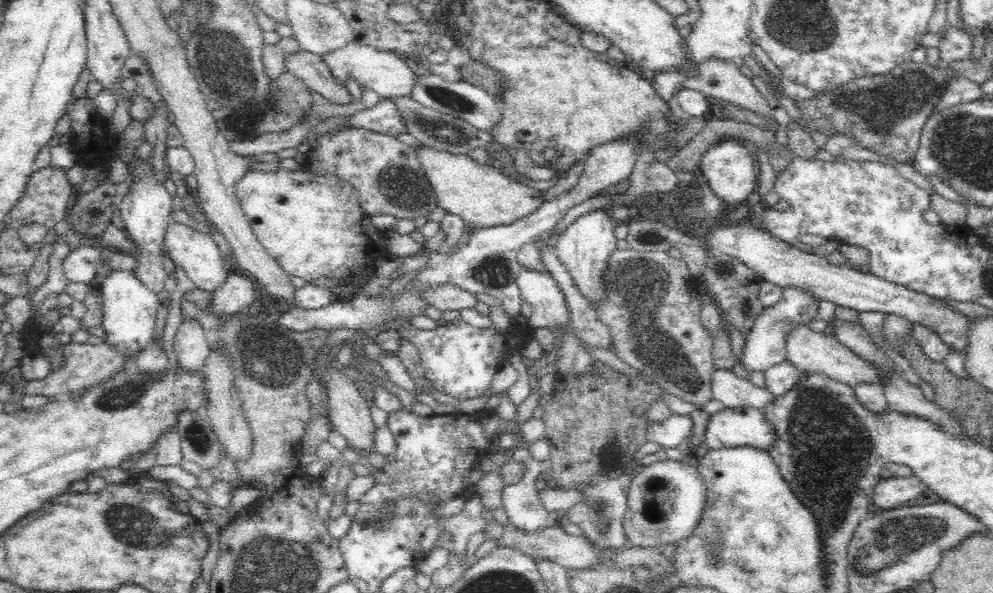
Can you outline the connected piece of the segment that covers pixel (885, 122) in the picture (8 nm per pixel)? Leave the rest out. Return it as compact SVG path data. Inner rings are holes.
M908 61L890 72L849 80L813 98L803 99L798 107L805 124L827 138L840 134L882 158L906 164L913 160L923 126L942 100L948 84L961 77L954 65L932 67L927 62Z

